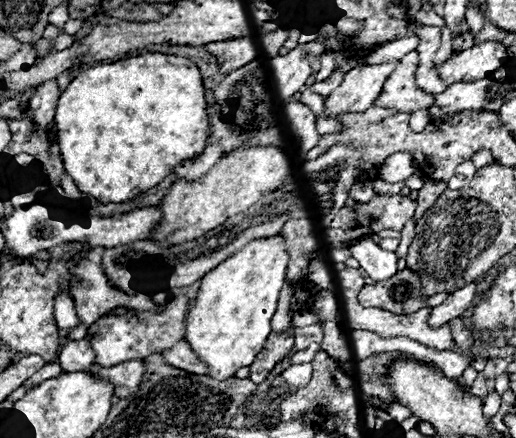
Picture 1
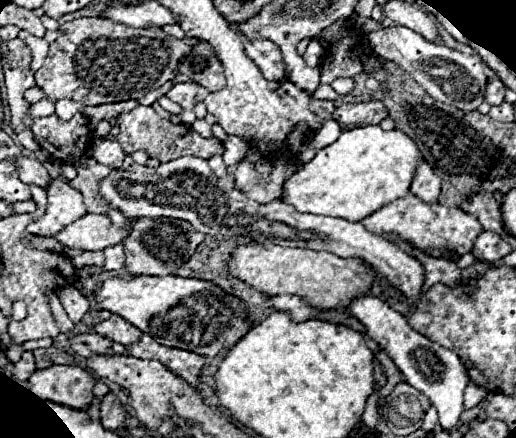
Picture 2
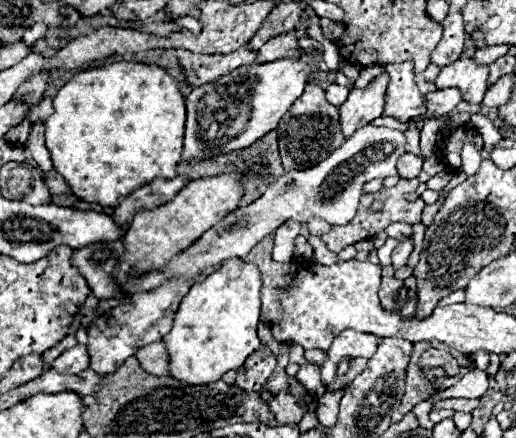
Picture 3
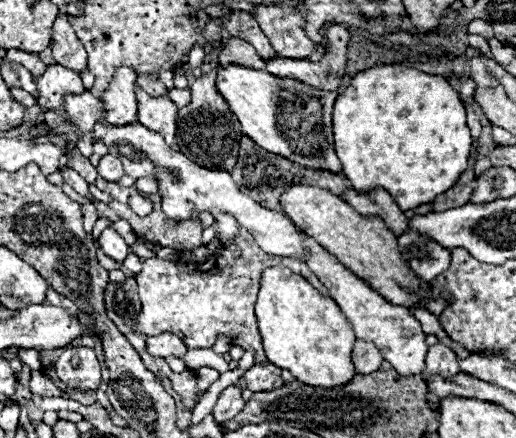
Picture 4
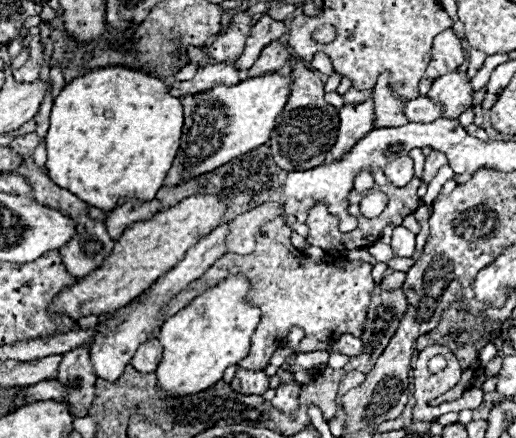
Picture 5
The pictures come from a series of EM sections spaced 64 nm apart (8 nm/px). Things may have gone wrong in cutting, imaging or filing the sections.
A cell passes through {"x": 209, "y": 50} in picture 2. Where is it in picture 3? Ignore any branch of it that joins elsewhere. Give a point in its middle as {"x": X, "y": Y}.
{"x": 401, "y": 296}

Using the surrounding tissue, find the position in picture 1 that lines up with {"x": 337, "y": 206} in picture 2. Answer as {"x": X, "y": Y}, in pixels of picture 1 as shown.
{"x": 224, "y": 278}

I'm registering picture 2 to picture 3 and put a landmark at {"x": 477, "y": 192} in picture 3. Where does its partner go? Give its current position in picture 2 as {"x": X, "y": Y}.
{"x": 81, "y": 88}

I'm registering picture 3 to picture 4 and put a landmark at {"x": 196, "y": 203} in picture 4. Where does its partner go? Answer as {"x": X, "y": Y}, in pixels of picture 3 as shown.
{"x": 319, "y": 203}

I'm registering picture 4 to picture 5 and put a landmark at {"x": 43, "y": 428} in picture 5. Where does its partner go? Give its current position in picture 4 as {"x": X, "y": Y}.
{"x": 472, "y": 428}

